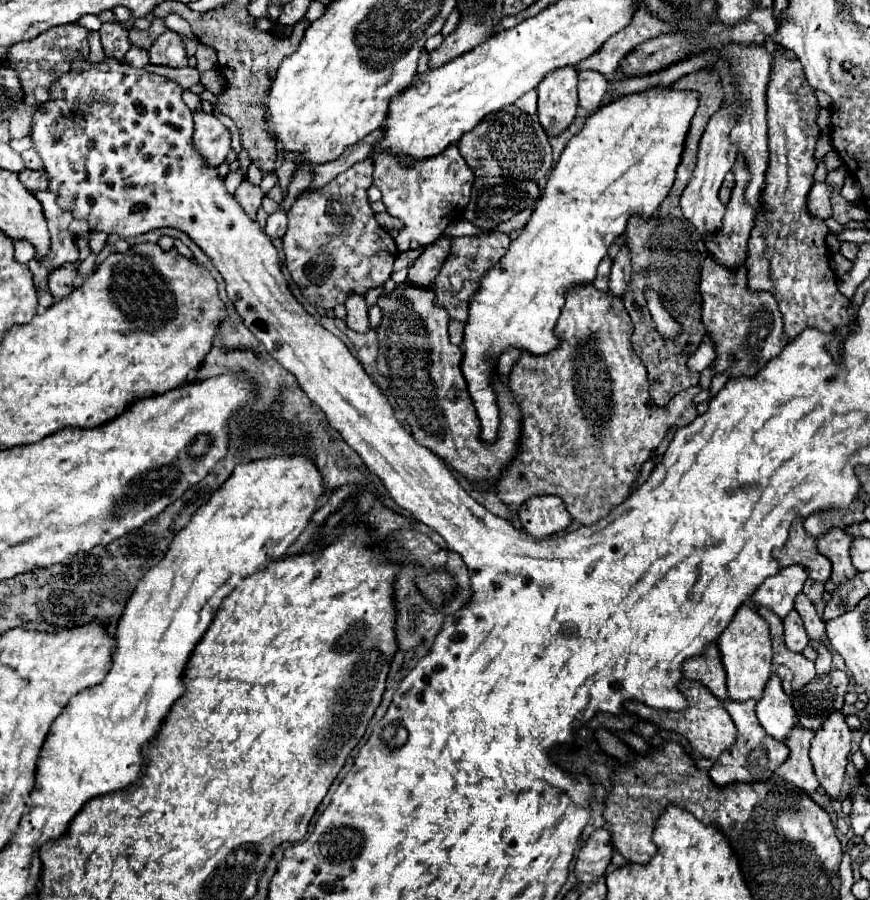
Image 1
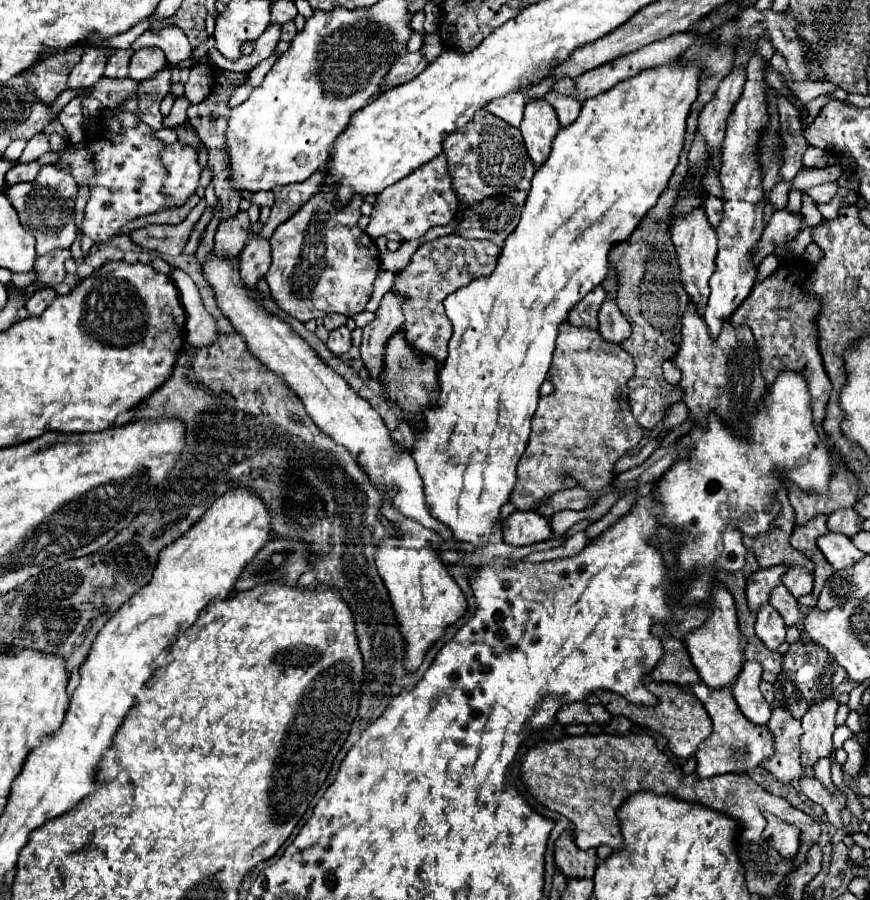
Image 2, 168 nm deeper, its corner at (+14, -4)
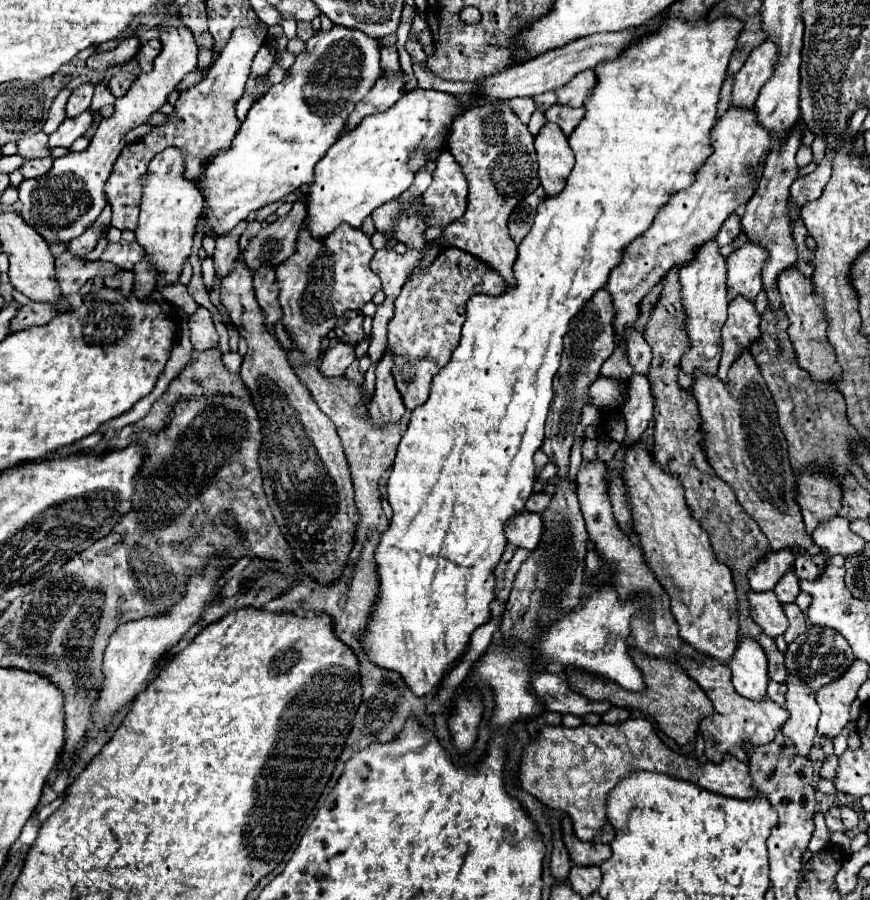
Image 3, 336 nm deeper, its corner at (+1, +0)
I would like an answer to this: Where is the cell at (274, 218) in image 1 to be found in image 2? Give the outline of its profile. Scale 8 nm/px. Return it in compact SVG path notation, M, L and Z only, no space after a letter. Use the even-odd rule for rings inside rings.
M250 234L244 250L242 250L242 256L240 256L240 272L242 272L242 280L246 286L250 288L256 288L256 282L258 278L262 278L268 268L270 268L270 242L256 236L256 234Z

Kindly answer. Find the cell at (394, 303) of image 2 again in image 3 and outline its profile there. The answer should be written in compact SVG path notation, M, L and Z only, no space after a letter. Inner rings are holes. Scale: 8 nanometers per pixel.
M391 354L383 356L383 360L375 368L375 374L377 386L369 404L369 418L375 418L379 426L387 422L399 422L405 416L405 406L391 376Z

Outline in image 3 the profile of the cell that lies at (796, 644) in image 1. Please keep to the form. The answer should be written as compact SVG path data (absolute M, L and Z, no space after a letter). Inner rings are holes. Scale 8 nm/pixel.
M749 592L751 618L755 618L757 626L771 638L783 634L787 630L787 616L783 614L783 606L779 604L775 592Z

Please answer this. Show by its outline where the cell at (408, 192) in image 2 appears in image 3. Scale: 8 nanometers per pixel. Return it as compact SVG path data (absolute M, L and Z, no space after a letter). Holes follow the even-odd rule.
M443 150L437 158L433 182L423 194L423 206L429 216L427 226L447 226L463 216L467 206L467 178L449 150Z

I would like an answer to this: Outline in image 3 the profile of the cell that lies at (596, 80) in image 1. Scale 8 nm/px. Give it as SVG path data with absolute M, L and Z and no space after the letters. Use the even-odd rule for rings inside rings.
M553 104L545 112L545 120L555 122L563 130L563 134L571 134L575 130L575 126L581 122L583 114L585 114L585 108L569 108L569 106Z

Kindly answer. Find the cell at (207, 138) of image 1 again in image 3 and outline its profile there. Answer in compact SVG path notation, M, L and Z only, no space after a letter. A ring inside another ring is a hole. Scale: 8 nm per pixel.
M167 148L157 154L147 170L147 182L143 186L139 226L135 230L139 246L145 250L145 258L155 268L157 286L171 286L179 280L185 260L191 256L195 226L203 208L203 196L195 182L183 178L183 156L179 148Z

